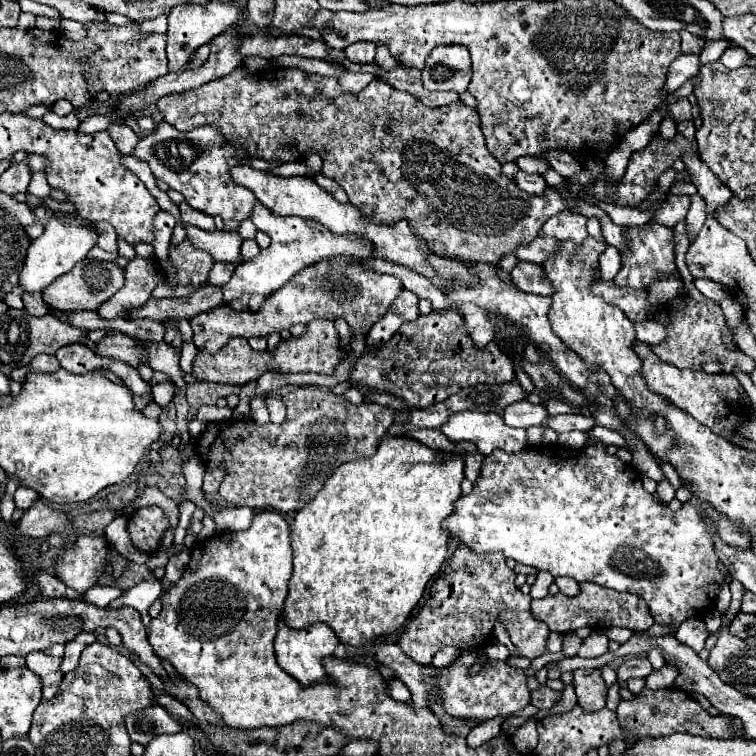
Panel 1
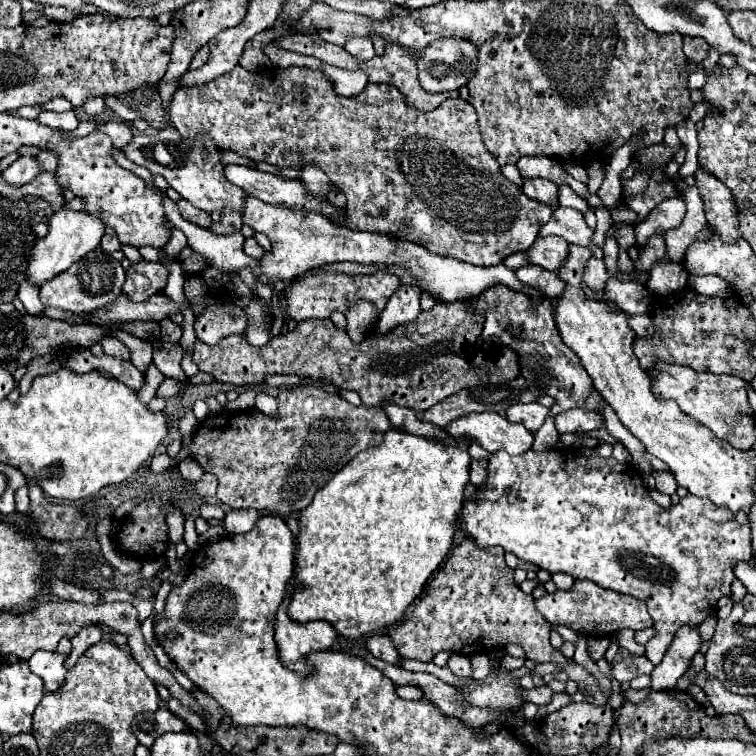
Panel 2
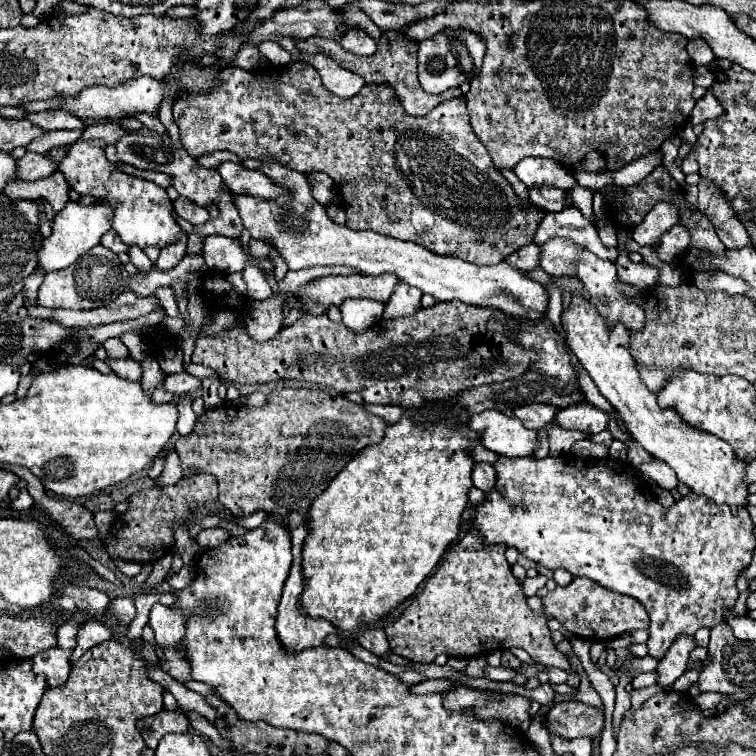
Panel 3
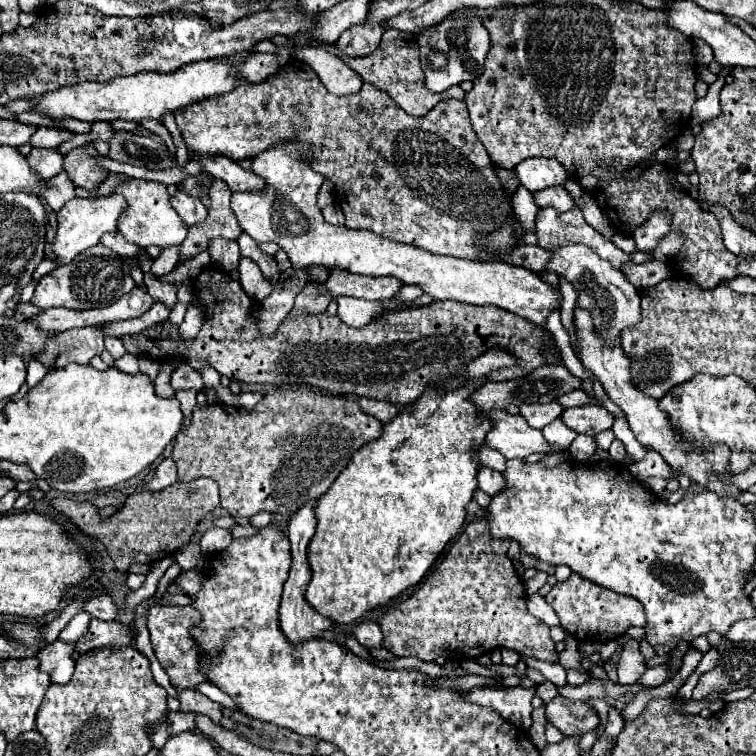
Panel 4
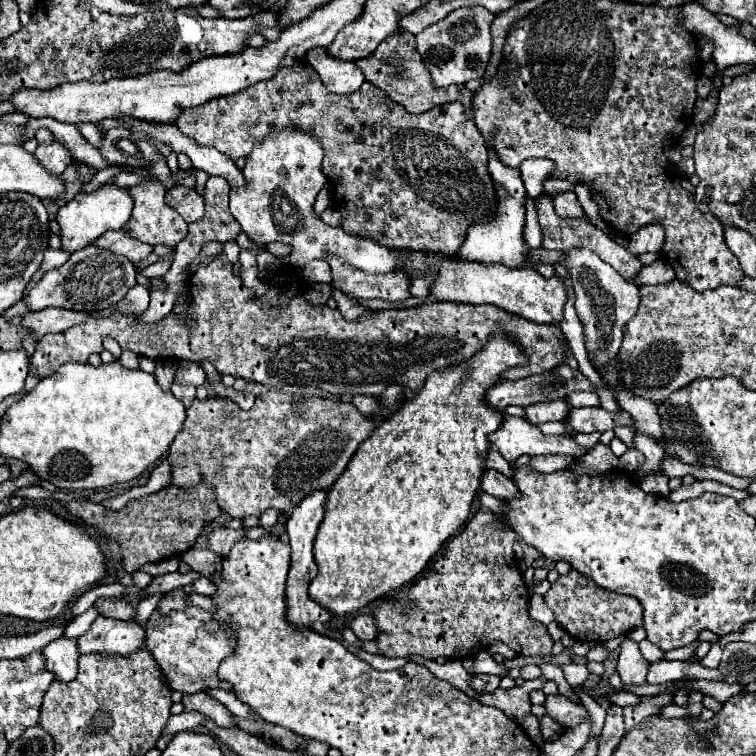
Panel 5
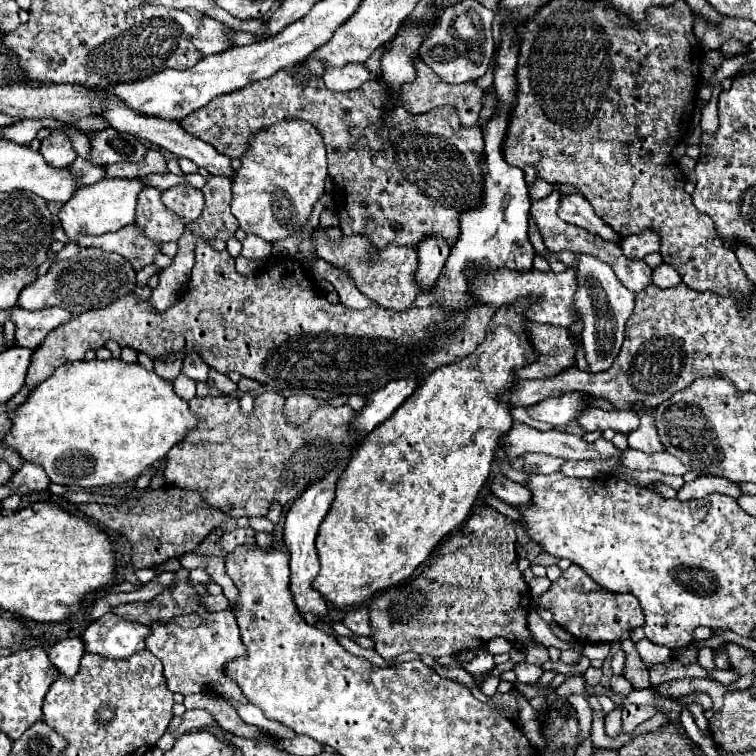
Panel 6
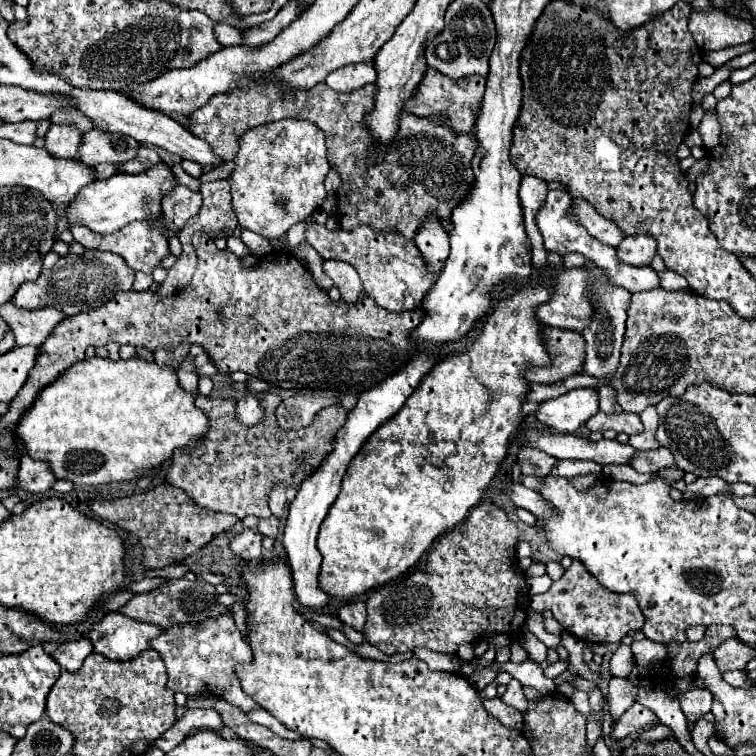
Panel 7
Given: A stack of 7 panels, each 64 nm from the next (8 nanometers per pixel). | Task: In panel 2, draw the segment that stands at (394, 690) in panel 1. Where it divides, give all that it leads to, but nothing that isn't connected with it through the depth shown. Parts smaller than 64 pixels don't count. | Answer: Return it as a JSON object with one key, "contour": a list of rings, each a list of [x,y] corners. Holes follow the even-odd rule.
{"contour":[[[398,686],[398,694],[400,694],[400,698],[420,700],[424,696],[424,690],[420,686]]]}

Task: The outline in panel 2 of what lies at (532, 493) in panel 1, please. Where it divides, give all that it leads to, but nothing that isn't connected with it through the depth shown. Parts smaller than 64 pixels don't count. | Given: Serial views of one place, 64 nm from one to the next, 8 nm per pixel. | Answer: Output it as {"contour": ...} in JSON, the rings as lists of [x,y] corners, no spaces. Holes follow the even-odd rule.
{"contour":[[[552,448],[552,450],[542,452],[542,454],[534,454],[530,450],[524,456],[510,456],[510,454],[504,454],[504,452],[496,452],[488,460],[488,470],[490,470],[488,482],[484,484],[482,490],[478,490],[474,500],[466,500],[464,502],[464,508],[462,508],[462,514],[460,514],[462,528],[468,532],[468,536],[474,538],[474,542],[478,542],[480,548],[502,546],[506,552],[514,552],[518,558],[522,558],[526,562],[532,562],[538,568],[548,570],[550,574],[564,572],[564,574],[570,574],[572,578],[586,578],[586,580],[596,582],[602,588],[608,588],[608,590],[614,590],[614,592],[620,592],[620,594],[630,594],[630,596],[646,602],[648,604],[648,614],[654,620],[654,626],[652,626],[654,628],[654,636],[646,644],[646,656],[654,664],[662,662],[662,656],[668,650],[668,646],[670,646],[670,642],[672,642],[672,638],[674,638],[678,628],[682,628],[682,626],[698,628],[706,618],[716,616],[718,598],[730,596],[730,592],[732,592],[730,586],[732,586],[732,582],[736,578],[734,576],[734,566],[738,562],[750,562],[754,558],[752,542],[750,542],[750,522],[748,522],[748,514],[746,512],[732,514],[726,506],[720,506],[720,508],[716,506],[714,508],[714,504],[708,498],[698,498],[698,496],[692,496],[692,494],[684,496],[676,506],[662,508],[662,506],[658,506],[652,500],[650,492],[646,490],[643,477],[639,473],[640,470],[632,468],[628,463],[610,464],[610,458],[608,460],[598,458],[598,456],[586,458],[582,454],[572,452],[570,448]]]}

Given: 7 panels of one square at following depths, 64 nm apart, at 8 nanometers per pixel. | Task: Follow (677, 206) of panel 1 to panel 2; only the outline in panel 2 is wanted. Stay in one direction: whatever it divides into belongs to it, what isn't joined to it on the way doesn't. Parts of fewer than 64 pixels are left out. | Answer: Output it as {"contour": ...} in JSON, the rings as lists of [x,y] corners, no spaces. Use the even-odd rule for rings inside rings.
{"contour":[[[668,198],[664,202],[660,202],[648,216],[644,222],[640,222],[636,226],[636,242],[640,246],[646,246],[648,238],[660,230],[670,230],[682,224],[682,218],[686,214],[686,204],[684,200],[678,198]]]}

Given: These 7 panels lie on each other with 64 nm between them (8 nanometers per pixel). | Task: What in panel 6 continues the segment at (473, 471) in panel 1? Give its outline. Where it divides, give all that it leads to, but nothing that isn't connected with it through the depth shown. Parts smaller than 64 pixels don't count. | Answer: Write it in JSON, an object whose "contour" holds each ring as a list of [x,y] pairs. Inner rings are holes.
{"contour":[[[502,474],[494,476],[490,490],[494,496],[504,500],[506,504],[512,504],[512,506],[530,506],[532,504],[532,492],[526,490],[522,484],[508,480]]]}

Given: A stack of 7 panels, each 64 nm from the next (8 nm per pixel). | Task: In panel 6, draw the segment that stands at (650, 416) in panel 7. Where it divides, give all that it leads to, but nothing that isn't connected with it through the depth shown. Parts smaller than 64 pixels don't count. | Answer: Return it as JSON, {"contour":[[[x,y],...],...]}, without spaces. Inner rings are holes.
{"contour":[[[646,414],[646,416],[640,416],[642,424],[638,430],[630,432],[628,434],[628,446],[634,448],[634,450],[642,450],[642,452],[660,452],[664,446],[658,442],[658,434],[656,434],[656,426],[654,426],[654,420]]]}

